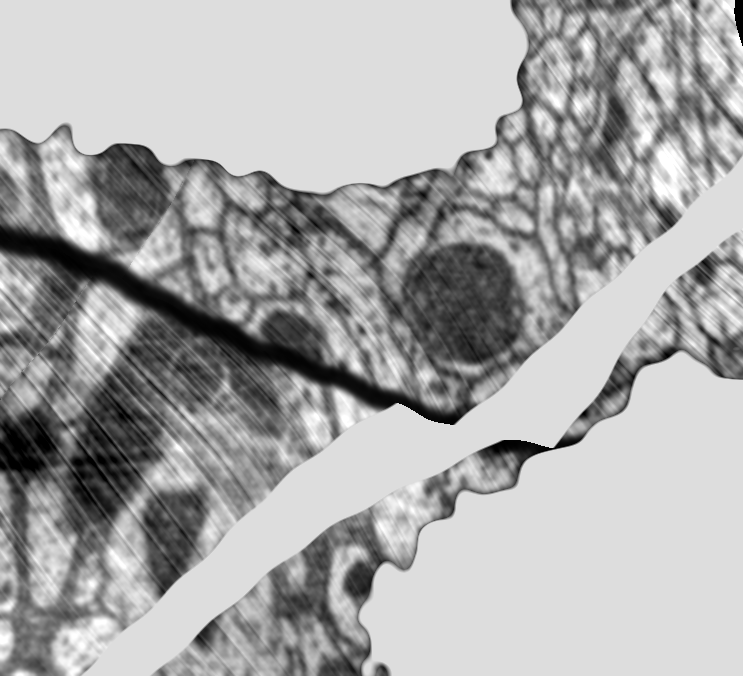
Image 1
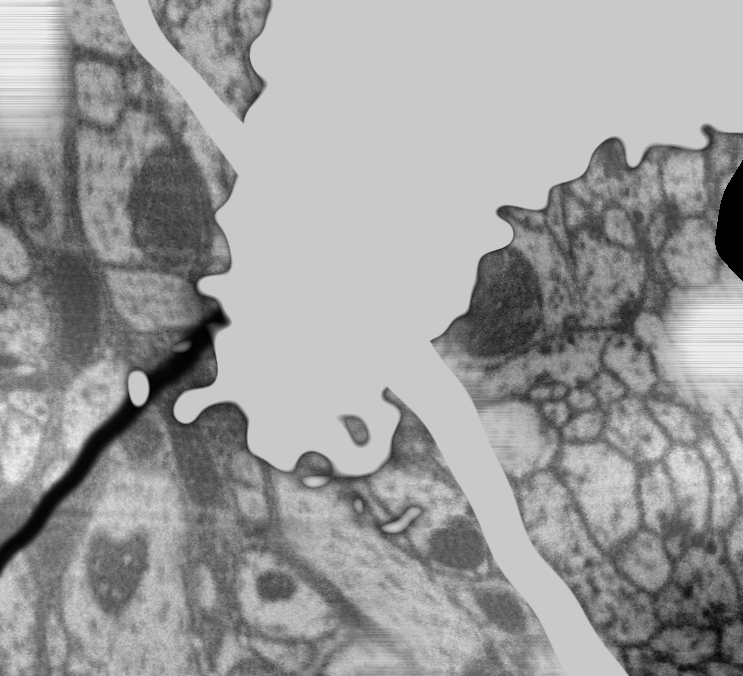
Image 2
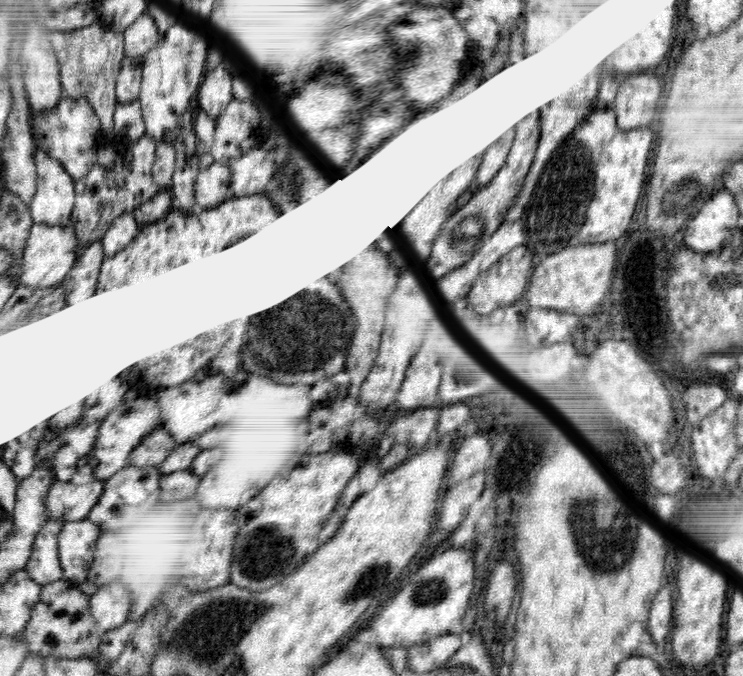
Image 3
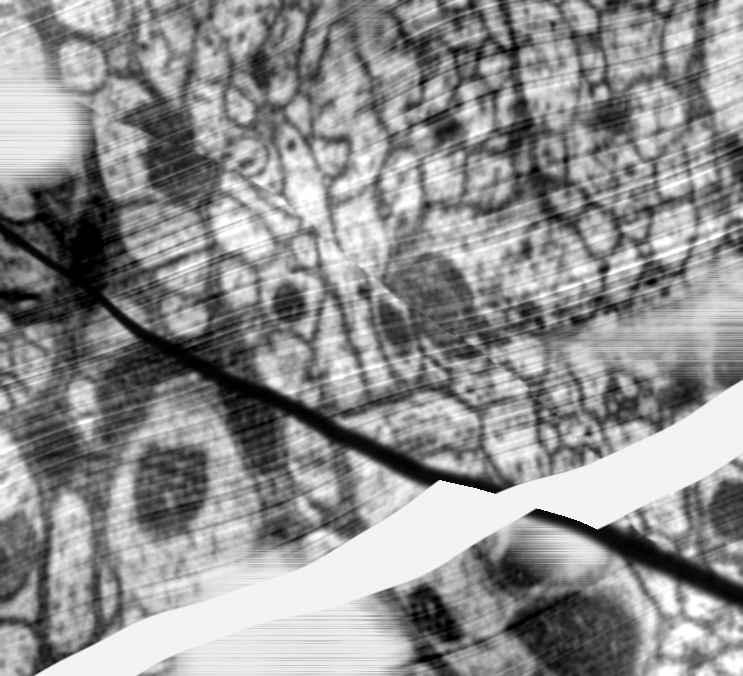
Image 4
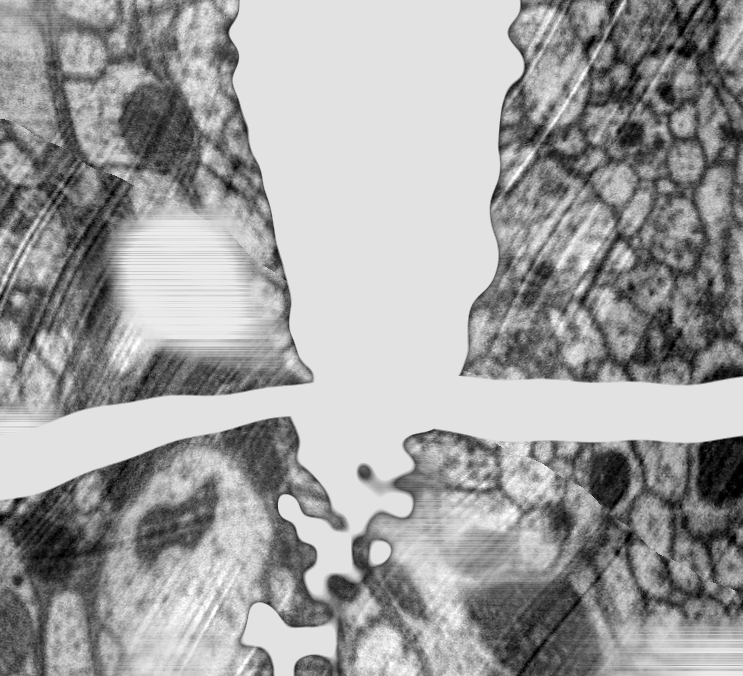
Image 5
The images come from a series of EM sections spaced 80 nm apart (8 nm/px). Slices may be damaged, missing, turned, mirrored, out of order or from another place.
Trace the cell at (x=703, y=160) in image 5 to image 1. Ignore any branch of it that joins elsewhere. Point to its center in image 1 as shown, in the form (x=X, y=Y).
(x=722, y=305)

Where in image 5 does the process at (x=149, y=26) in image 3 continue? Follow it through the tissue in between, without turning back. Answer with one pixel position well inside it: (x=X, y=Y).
(x=592, y=20)

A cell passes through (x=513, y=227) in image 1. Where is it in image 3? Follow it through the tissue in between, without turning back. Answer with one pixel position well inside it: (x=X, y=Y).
(x=213, y=186)

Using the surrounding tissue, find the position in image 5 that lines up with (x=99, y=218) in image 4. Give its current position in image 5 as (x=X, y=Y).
(x=107, y=196)

